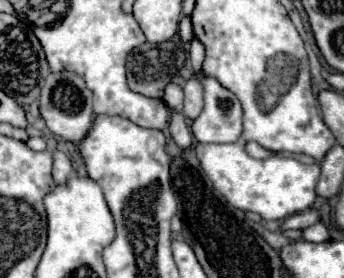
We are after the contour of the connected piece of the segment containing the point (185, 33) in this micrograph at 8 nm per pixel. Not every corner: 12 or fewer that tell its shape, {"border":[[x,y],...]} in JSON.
{"border":[[184,16],[178,26],[182,44],[192,42],[190,16]]}

